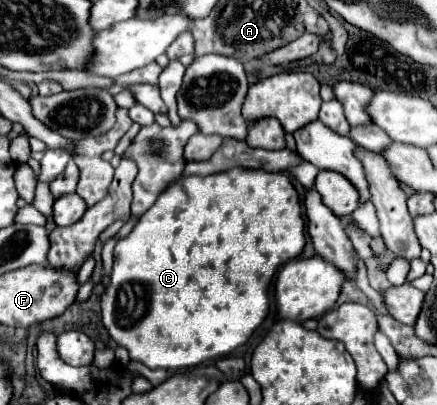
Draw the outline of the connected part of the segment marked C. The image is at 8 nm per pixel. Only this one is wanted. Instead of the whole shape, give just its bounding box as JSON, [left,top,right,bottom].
[100,171,304,371]

